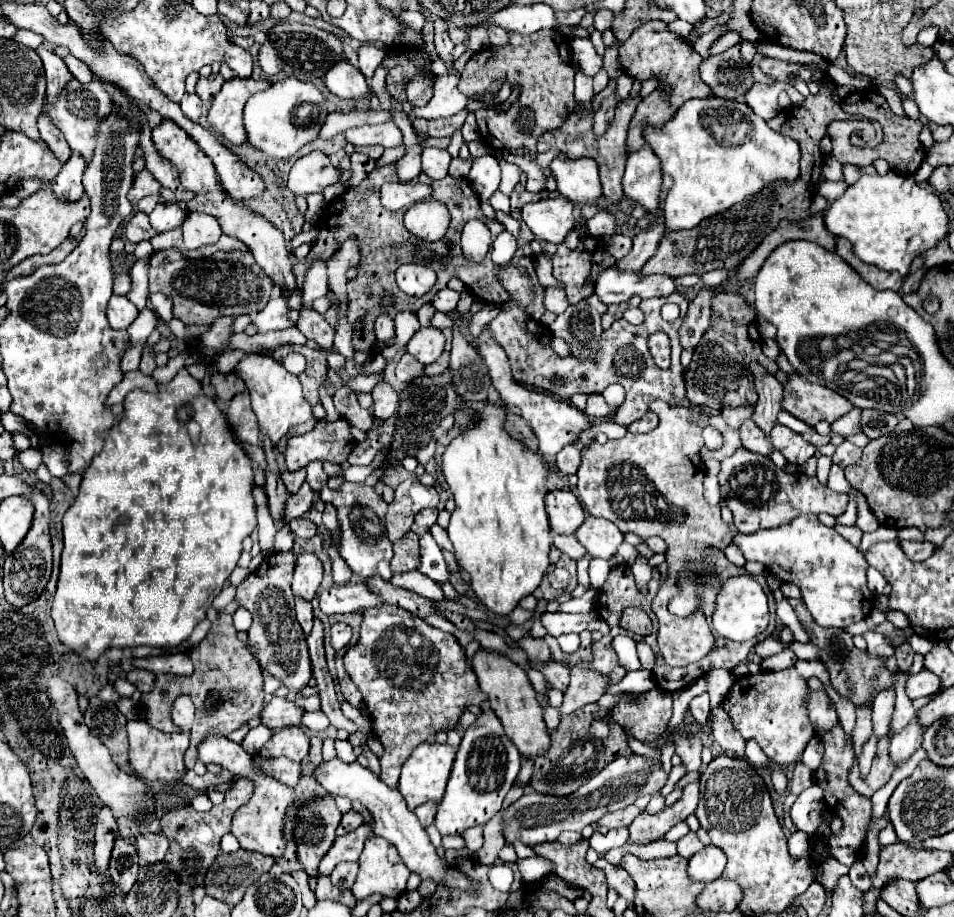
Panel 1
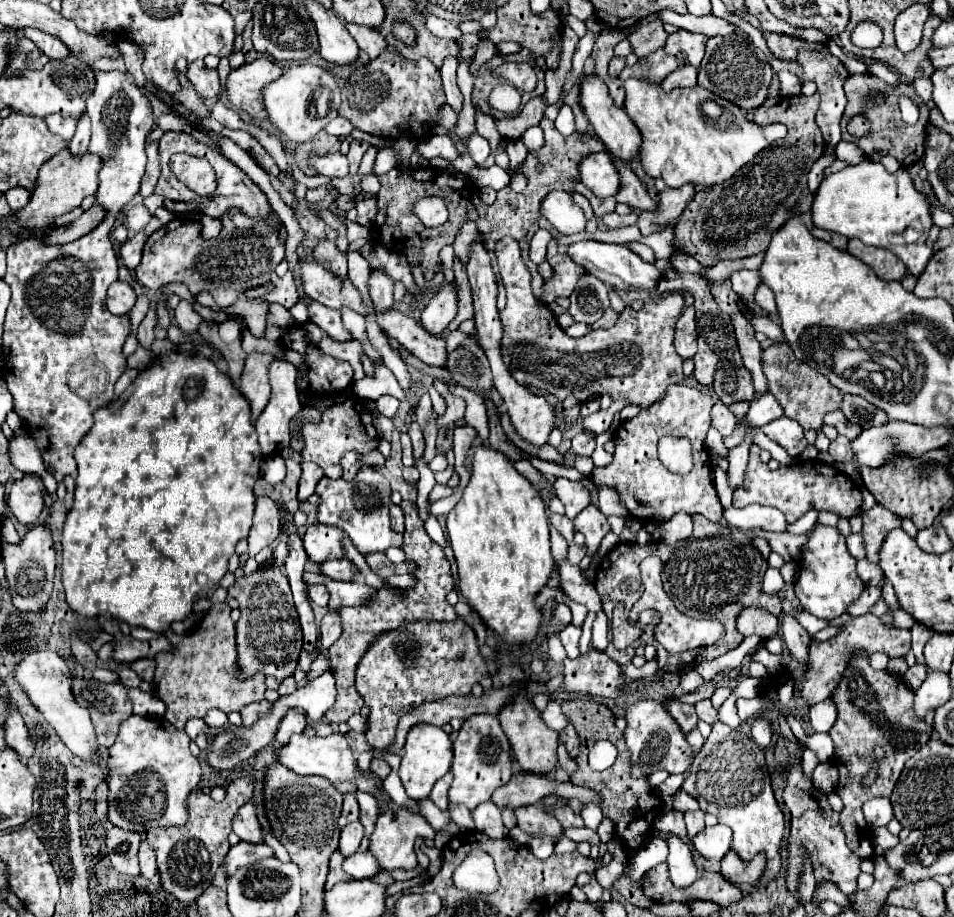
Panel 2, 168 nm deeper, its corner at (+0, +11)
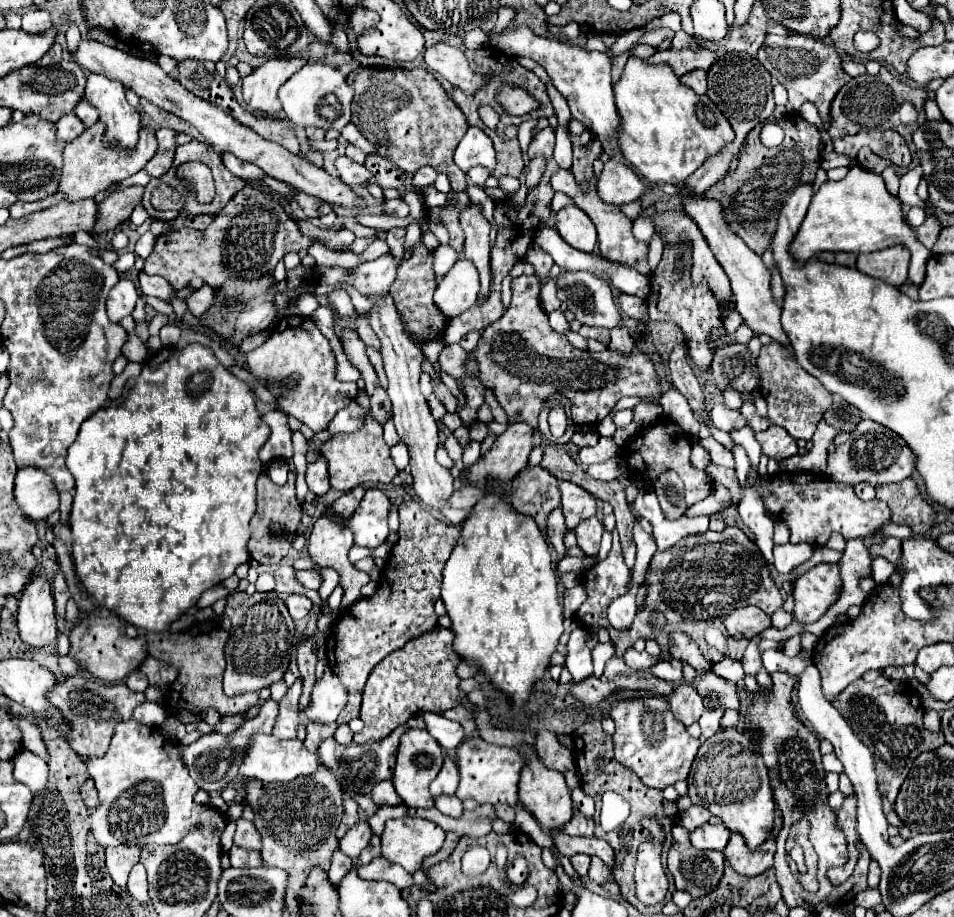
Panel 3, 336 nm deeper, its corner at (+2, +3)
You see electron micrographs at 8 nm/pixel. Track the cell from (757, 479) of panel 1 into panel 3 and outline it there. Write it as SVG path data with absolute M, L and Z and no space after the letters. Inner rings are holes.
M742 427L742 429L734 431L732 439L746 449L748 459L752 463L752 469L746 479L748 485L760 495L760 499L762 499L764 507L770 511L770 515L780 517L780 521L788 525L792 543L824 545L832 533L842 533L844 539L868 537L878 527L882 527L890 521L888 505L884 505L884 501L878 501L878 499L862 501L860 497L856 497L856 493L850 485L830 481L826 475L780 473L772 479L762 479L758 475L758 459L762 455L762 451L760 451L760 445L754 439L754 433L750 431L750 427Z

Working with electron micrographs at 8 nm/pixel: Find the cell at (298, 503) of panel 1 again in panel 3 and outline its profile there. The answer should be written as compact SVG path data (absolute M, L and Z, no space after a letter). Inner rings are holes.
M318 457L314 463L308 465L306 483L308 483L308 489L314 491L316 495L324 495L330 489L330 485L328 485L328 465L326 465L324 457Z

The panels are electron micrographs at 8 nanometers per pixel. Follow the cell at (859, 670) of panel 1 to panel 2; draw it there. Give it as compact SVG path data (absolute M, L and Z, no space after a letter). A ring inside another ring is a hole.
M855 655L848 663L838 685L832 695L832 701L838 707L838 719L830 729L830 737L838 751L838 759L834 765L840 773L836 793L844 801L844 809L840 813L840 823L846 833L848 847L862 859L870 859L874 855L872 837L868 823L862 815L862 805L872 797L890 797L904 763L932 737L934 729L926 725L924 719L914 717L914 691L904 683L904 679L896 679L888 671L874 671L868 663L868 657ZM874 749L884 749L884 759L876 767L876 781L872 787L864 787L864 777L872 767Z

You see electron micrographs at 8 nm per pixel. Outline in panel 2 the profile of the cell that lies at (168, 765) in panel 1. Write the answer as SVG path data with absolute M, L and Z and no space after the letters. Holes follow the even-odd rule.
M132 715L122 721L116 743L108 749L108 821L126 831L146 833L152 827L186 825L186 801L198 787L200 761L188 749L186 731L174 729L164 717Z

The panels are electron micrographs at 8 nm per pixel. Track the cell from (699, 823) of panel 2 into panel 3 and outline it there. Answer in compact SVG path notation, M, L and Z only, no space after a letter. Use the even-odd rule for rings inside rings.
M692 805L690 809L686 809L684 813L678 813L676 817L676 823L686 827L688 831L694 831L694 829L700 829L702 825L706 825L710 819L710 813L704 809L704 807L698 807L698 805Z

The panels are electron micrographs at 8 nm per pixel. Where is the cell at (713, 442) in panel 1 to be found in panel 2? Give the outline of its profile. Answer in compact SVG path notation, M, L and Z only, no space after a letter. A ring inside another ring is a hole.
M716 401L712 407L712 427L716 427L724 437L732 435L736 427L734 413L730 413L730 409L722 401Z

